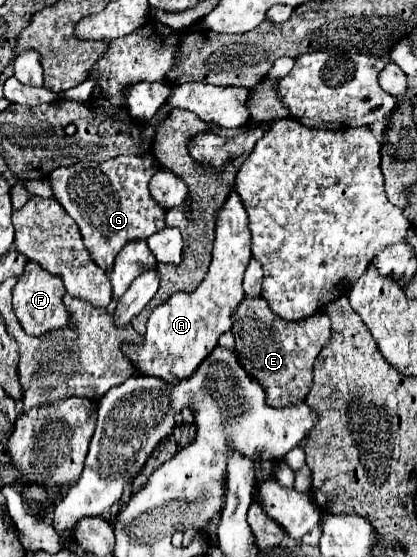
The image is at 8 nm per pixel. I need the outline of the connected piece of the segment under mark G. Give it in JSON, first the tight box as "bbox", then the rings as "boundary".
{"bbox":[50,155,166,273],"boundary":[[[120,155],[104,163],[82,161],[70,167],[60,167],[50,175],[56,201],[78,223],[92,261],[106,273],[114,267],[114,259],[126,243],[146,239],[166,227],[166,209],[154,203],[148,191],[148,181],[156,171],[158,163],[152,159],[152,155]]]}

